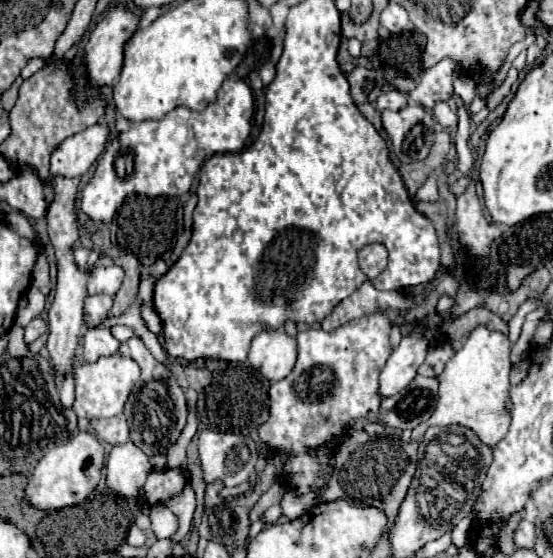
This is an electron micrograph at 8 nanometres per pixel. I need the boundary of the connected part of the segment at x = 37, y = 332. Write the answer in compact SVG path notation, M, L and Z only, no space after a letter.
M41 316L33 318L33 320L29 322L29 326L25 328L25 342L31 344L31 342L37 340L45 330L47 330L47 322L45 322Z

